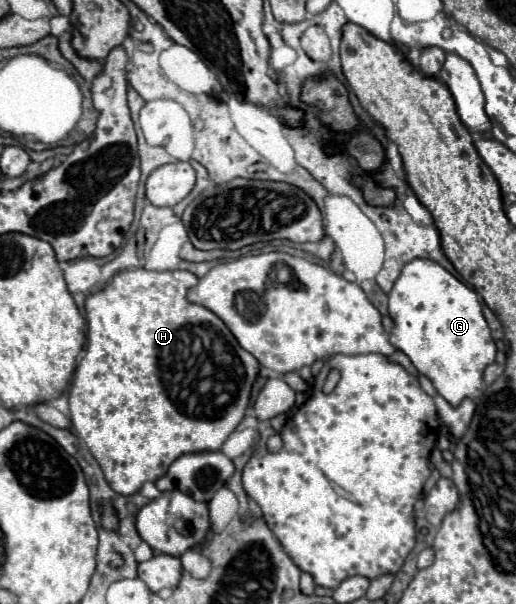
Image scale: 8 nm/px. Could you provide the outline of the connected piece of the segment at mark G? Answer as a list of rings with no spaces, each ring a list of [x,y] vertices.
[[[415,258],[405,264],[389,294],[389,316],[393,318],[391,344],[409,356],[451,406],[483,392],[483,370],[495,360],[495,342],[473,288],[437,262]]]

